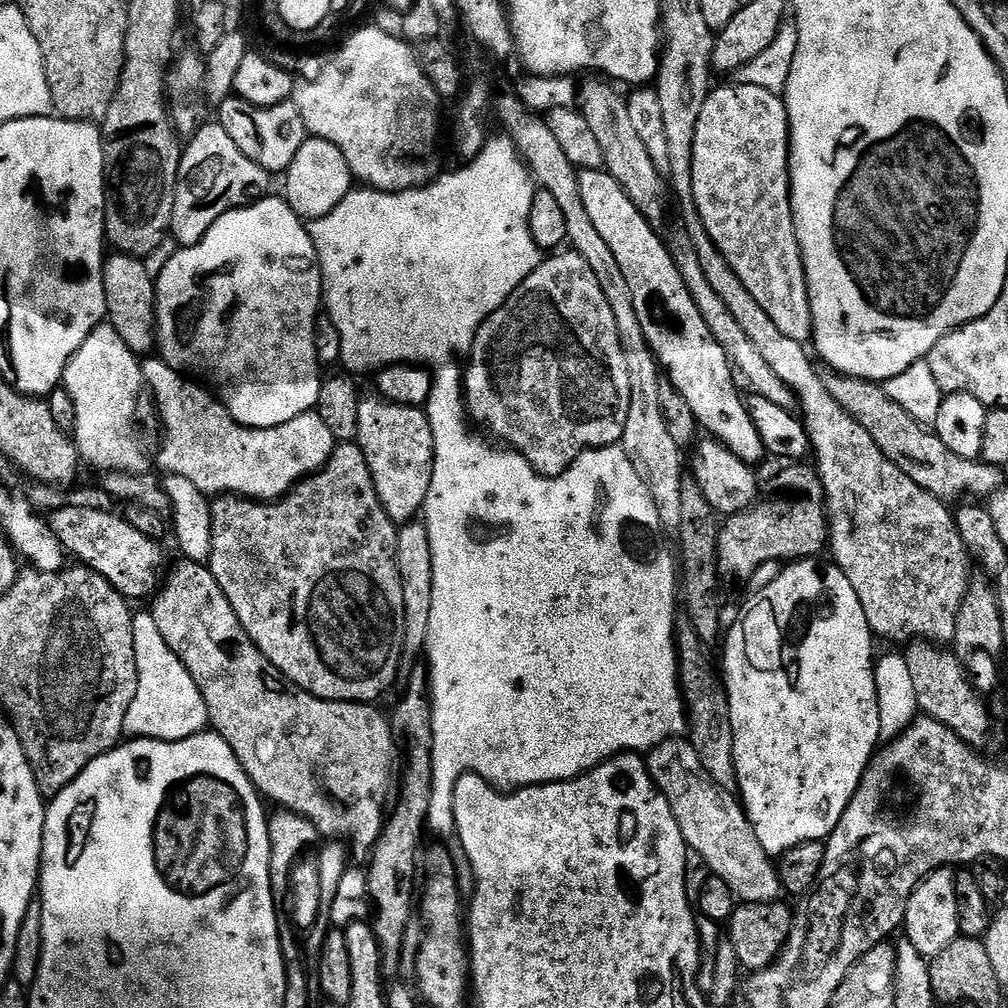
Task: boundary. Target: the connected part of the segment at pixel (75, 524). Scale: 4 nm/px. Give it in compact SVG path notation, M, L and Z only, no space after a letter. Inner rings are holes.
M77 506L58 509L51 513L50 527L52 533L58 538L61 548L73 561L79 562L83 567L88 568L91 572L96 572L121 596L129 601L135 602L145 596L151 597L157 591L158 580L156 584L156 571L160 568L164 556L160 553L160 548L144 532L139 532L136 528L131 528L122 517L118 516L115 511L103 513L102 510L79 509Z

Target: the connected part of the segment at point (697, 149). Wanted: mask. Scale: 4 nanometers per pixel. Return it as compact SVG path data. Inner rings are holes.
M735 82L729 83L729 88L720 88L717 90L709 91L708 97L706 98L706 102L702 106L702 114L698 114L698 126L694 130L694 146L692 147L692 199L690 201L691 207L694 209L700 225L704 227L706 230L706 234L709 238L714 242L714 246L717 250L722 253L722 255L726 258L726 262L730 266L730 270L734 270L734 274L736 277L742 282L742 286L746 291L750 294L750 298L754 298L754 302L758 304L758 306L766 312L768 317L770 318L770 322L774 324L786 336L786 338L790 338L791 340L799 340L801 342L807 341L810 336L810 331L812 328L812 311L808 306L808 298L807 295L802 291L801 285L798 283L796 285L796 280L792 277L792 268L788 265L788 248L795 249L797 247L796 242L796 227L792 224L792 198L790 195L790 181L788 179L788 150L790 147L790 137L788 134L788 107L784 105L783 99L777 93L770 92L765 88L760 86L754 86L753 84L737 84Z

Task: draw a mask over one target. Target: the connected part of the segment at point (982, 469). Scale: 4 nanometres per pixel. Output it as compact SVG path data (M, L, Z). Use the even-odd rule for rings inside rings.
M839 374L831 378L833 380L829 379L826 385L838 406L862 430L866 430L866 434L870 434L873 446L889 463L934 499L948 506L957 502L984 502L1005 487L1004 468L983 463L979 459L958 458L956 454L946 450L935 434L929 429L927 432L924 429L927 427L921 426L909 412L902 410L902 406L885 396L883 387Z

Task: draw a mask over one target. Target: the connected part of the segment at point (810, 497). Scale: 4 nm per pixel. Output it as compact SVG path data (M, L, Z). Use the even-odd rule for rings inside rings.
M800 462L784 466L788 468L782 469L773 480L766 481L764 488L762 484L762 491L751 508L727 517L723 521L724 525L722 523L719 525L716 533L716 551L718 572L723 579L725 576L728 580L744 580L747 576L754 575L763 564L779 565L781 562L816 558L819 557L820 551L825 551L828 538L826 512L822 507L821 497L814 487L817 483L816 475L811 467L803 468L804 466Z

